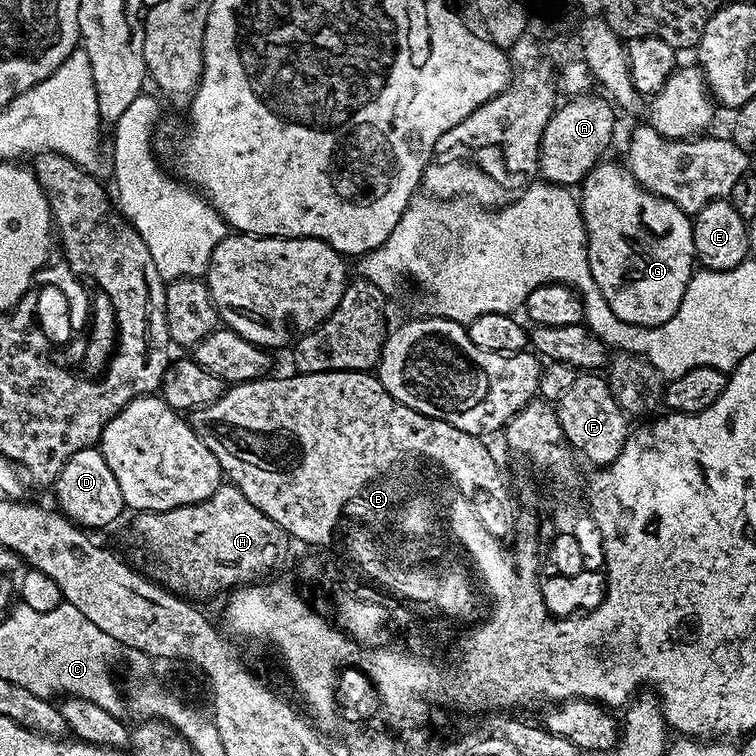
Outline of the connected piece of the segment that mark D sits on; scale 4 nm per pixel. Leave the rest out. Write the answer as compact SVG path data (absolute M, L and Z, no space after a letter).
M96 446L78 450L78 454L74 454L70 462L66 462L66 466L62 466L62 470L56 476L54 491L56 500L60 503L59 511L73 524L85 530L108 528L126 512L122 490L118 487L118 478L114 478L110 466L106 466L106 458Z

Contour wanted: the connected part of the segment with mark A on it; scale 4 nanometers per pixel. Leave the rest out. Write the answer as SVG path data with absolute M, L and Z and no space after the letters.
M588 92L583 96L567 99L564 102L566 104L561 103L548 120L540 143L538 161L539 175L547 183L567 188L573 187L572 184L579 185L590 169L606 154L604 152L614 134L616 110L607 97L592 95Z

